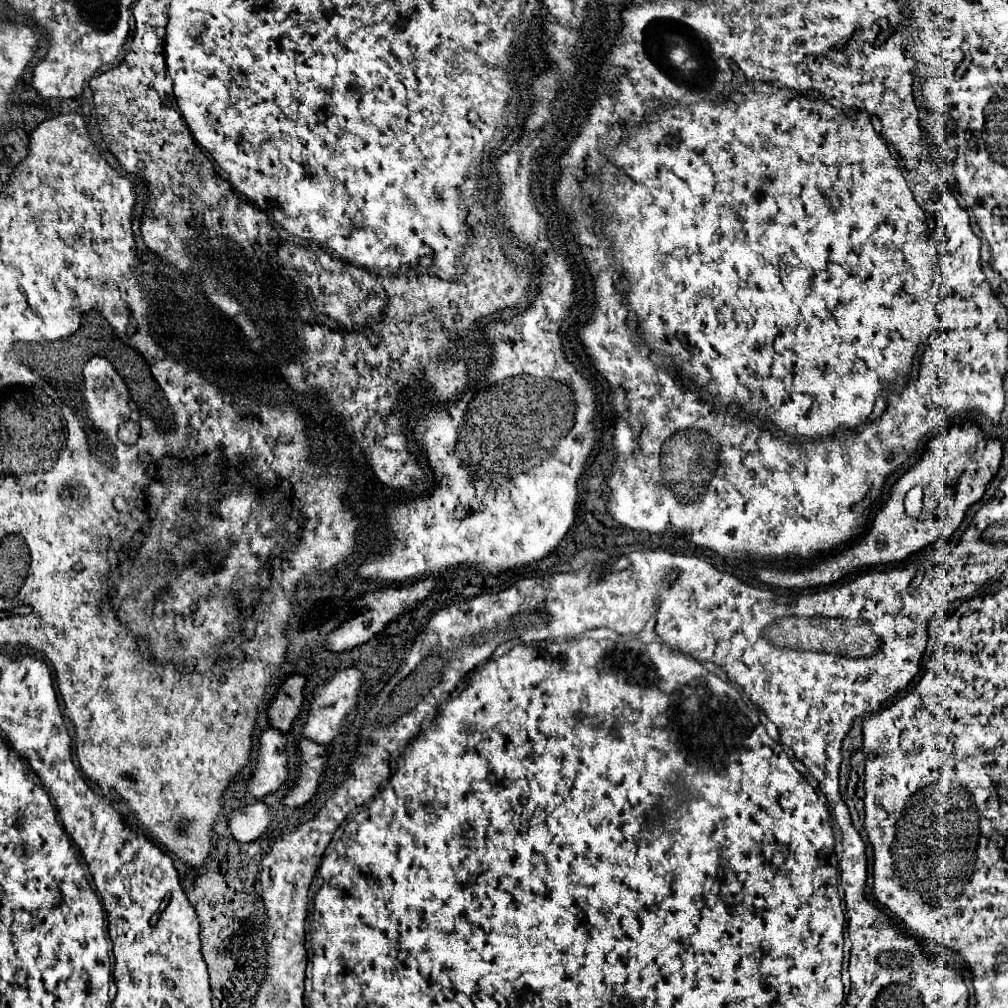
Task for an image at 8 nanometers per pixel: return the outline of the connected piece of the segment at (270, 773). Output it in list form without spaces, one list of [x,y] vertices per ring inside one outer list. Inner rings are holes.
[[[266,729],[260,735],[258,759],[254,771],[248,777],[248,791],[262,799],[268,793],[274,793],[286,783],[286,755],[284,755],[284,735],[276,729]]]

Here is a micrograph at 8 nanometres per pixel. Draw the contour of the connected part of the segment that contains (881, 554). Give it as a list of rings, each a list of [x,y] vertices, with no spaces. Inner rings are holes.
[[[964,423],[964,425],[950,427],[944,437],[936,441],[935,438],[930,440],[927,447],[922,457],[892,485],[890,497],[884,503],[884,509],[876,513],[872,529],[870,528],[856,545],[852,545],[850,549],[844,549],[842,553],[834,557],[824,559],[820,565],[812,569],[804,567],[804,573],[798,573],[792,569],[790,571],[762,569],[758,571],[758,577],[764,583],[778,585],[778,587],[826,585],[826,583],[834,583],[838,577],[850,573],[856,567],[902,561],[910,553],[936,541],[940,535],[952,535],[954,529],[964,519],[966,509],[984,495],[986,485],[998,473],[998,467],[1002,461],[1002,441],[986,439],[974,423]],[[916,485],[924,487],[924,511],[920,517],[910,517],[904,511],[904,497],[906,497],[906,491],[910,491]]]

